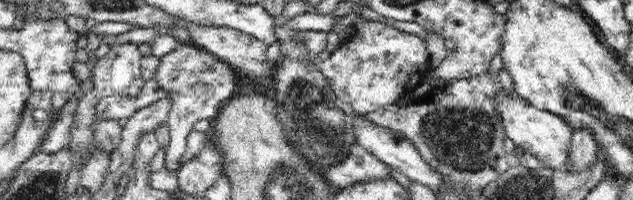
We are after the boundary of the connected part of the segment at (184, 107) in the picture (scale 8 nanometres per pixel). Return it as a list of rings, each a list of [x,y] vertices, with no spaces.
[[[180,43],[160,58],[154,80],[170,99],[171,109],[166,119],[170,125],[171,141],[167,147],[165,167],[177,170],[179,160],[187,149],[187,140],[192,126],[199,120],[215,118],[221,105],[233,95],[236,88],[234,73],[228,62],[220,60],[216,55],[194,44]]]

